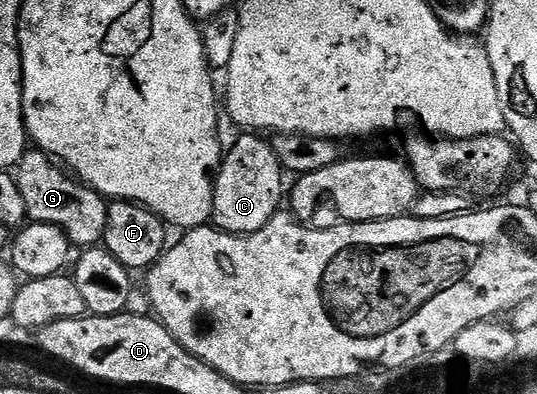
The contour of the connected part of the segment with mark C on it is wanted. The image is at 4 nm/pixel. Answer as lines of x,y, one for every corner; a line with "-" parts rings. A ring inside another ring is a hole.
253,131
242,132
240,136
241,138
234,143
233,150
230,153
228,150
224,154
221,169
215,174
215,199
213,200
212,224
216,228
222,229
225,233
248,235
248,233
254,233
263,227
267,227
269,220
282,208
283,194
287,189
287,181
285,185
286,174
283,172
281,159
277,156
277,151
272,140
264,141
261,138
264,136
258,135

